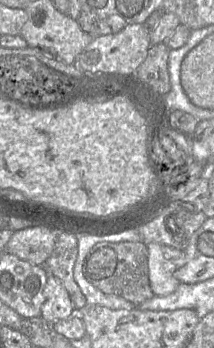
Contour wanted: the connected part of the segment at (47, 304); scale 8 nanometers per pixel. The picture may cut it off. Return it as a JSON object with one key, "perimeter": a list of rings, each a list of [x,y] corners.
{"perimeter":[[[48,275],[44,288],[44,302],[41,306],[41,317],[52,324],[72,316],[74,311],[69,294],[60,280]]]}

